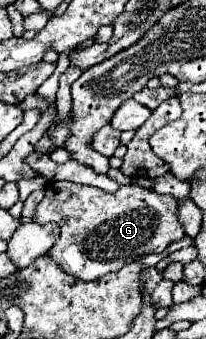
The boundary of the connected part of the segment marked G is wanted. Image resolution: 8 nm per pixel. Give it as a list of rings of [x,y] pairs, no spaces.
[[[48,182],[44,200],[38,204],[34,220],[56,222],[60,236],[50,256],[64,272],[80,280],[96,280],[120,270],[136,256],[160,254],[170,242],[184,238],[184,228],[176,216],[174,196],[144,190],[136,184],[120,186],[114,194],[74,182]]]

